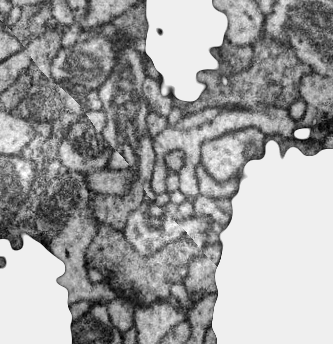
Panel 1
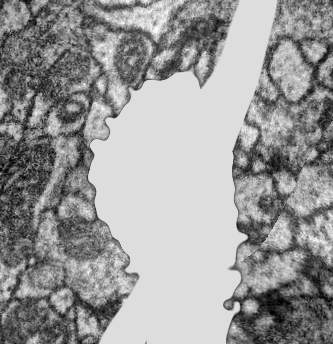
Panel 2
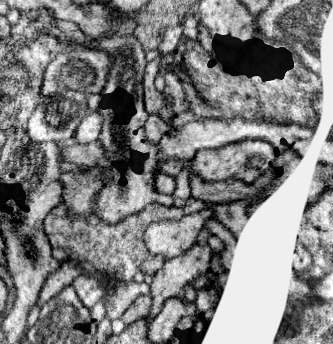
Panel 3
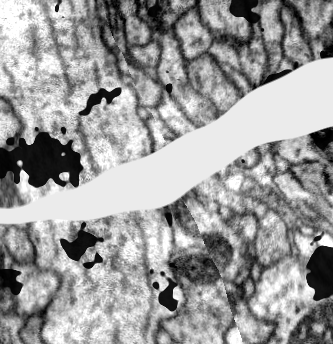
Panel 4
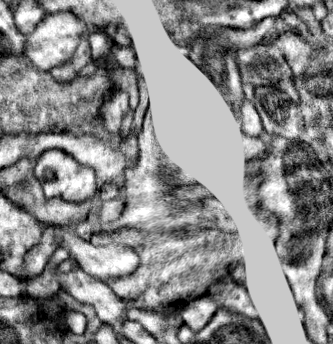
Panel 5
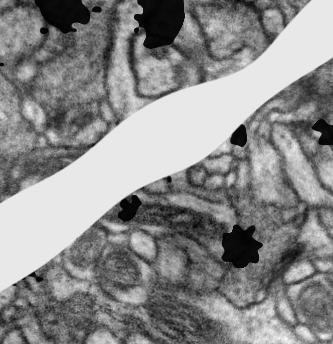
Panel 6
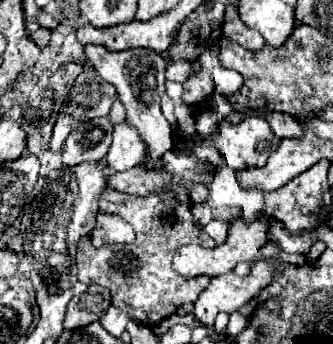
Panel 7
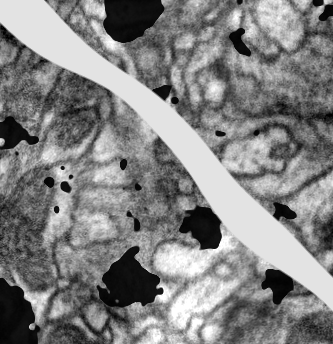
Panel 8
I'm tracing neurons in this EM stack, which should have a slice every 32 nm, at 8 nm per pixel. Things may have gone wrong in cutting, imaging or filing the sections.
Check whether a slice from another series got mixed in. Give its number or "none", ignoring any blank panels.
4

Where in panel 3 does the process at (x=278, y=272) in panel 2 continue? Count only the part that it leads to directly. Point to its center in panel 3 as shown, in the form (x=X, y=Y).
(x=169, y=282)

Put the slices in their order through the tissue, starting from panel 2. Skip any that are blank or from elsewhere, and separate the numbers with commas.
2, 7, 8, 5, 3, 6, 1

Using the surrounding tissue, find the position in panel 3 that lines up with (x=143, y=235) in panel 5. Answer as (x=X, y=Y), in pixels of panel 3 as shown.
(x=142, y=212)

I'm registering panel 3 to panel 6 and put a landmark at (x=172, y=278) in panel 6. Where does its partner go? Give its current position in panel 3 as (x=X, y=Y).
(x=63, y=157)

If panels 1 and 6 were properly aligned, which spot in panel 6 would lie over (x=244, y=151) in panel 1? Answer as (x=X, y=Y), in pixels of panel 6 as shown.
(x=156, y=56)

